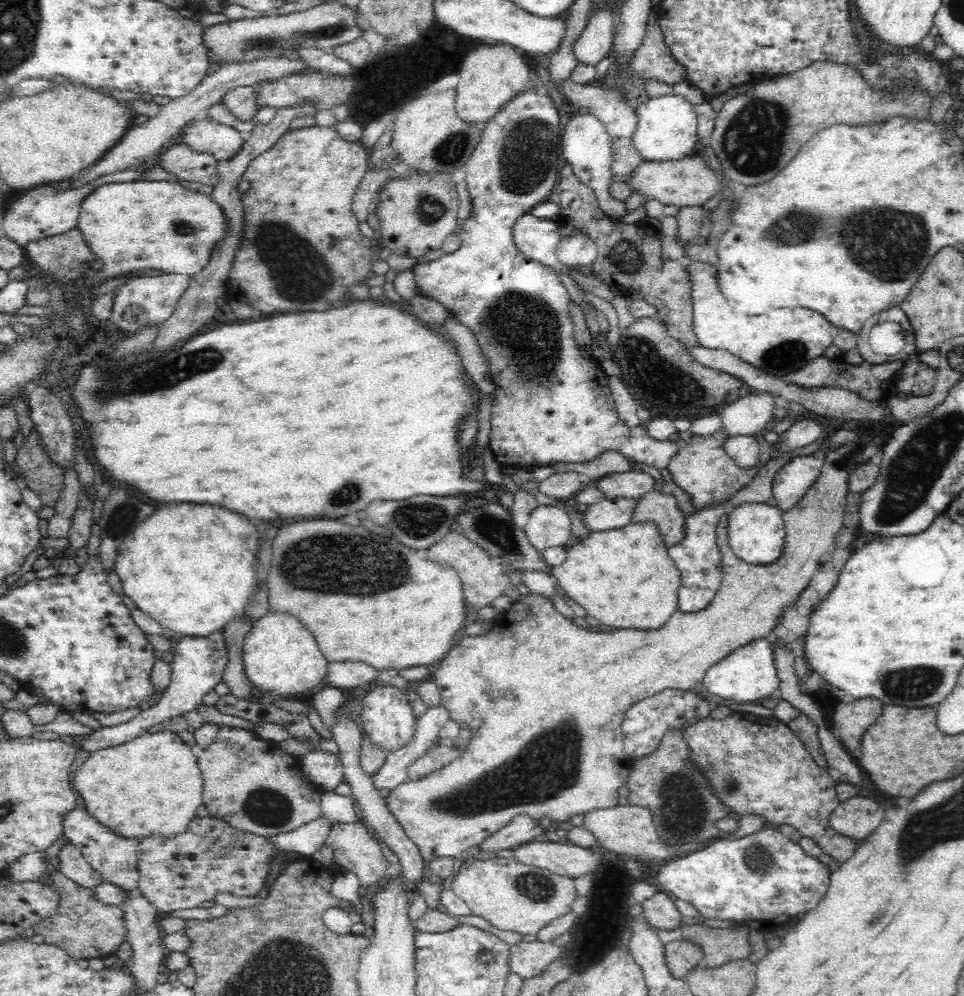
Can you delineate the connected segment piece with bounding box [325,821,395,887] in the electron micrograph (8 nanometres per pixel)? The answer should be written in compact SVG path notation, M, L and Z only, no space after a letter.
M358 821L353 827L340 824L332 824L332 832L326 840L326 846L333 852L333 862L342 866L344 870L353 872L358 876L359 886L376 886L386 883L392 878L393 871L391 864L384 857L382 846L377 838L368 832L365 823Z

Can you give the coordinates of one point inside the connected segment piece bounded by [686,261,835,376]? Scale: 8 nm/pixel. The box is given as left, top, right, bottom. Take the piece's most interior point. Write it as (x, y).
(782, 343)

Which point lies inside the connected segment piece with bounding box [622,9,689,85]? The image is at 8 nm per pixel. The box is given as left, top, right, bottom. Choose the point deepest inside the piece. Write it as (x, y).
(652, 60)

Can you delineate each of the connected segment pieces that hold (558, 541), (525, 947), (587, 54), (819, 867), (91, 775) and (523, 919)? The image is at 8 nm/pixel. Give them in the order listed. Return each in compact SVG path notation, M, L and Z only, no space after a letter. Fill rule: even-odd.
M538 505L524 529L526 538L542 554L552 546L567 547L571 521L568 512L553 505Z
M521 941L510 948L510 970L522 979L538 976L552 961L561 958L561 950L553 943Z
M598 9L587 19L587 26L574 44L575 59L586 66L596 66L597 62L608 57L613 46L613 30L618 20L618 10Z
M765 826L759 832L754 832L749 836L744 836L744 838L730 840L727 838L720 838L712 841L707 847L704 846L700 848L698 852L693 852L690 855L686 854L684 858L680 858L680 860L668 864L666 868L662 868L658 880L660 883L659 888L662 892L667 893L672 898L684 900L684 902L694 905L694 907L698 909L699 914L706 918L707 922L716 924L744 924L754 928L754 930L762 930L768 922L772 922L774 918L781 914L786 914L790 921L794 916L797 916L798 913L804 914L804 912L814 909L822 898L824 898L829 885L830 874L828 867L822 864L818 858L812 858L804 854L802 847L798 843L792 842L788 837L783 836L775 827Z
M170 729L154 734L146 732L123 743L91 752L82 766L75 771L72 787L83 800L85 810L100 823L108 825L113 832L140 840L150 834L167 834L172 837L188 830L190 822L196 816L196 810L203 804L204 785L197 762L194 751L177 732Z
M505 857L490 858L490 860L474 860L465 862L458 870L452 874L453 880L450 889L470 908L472 914L482 916L492 926L518 932L518 934L536 934L552 920L556 920L572 911L572 904L578 898L574 879L571 876L562 876L545 868L538 868L536 865L520 864L514 859Z

